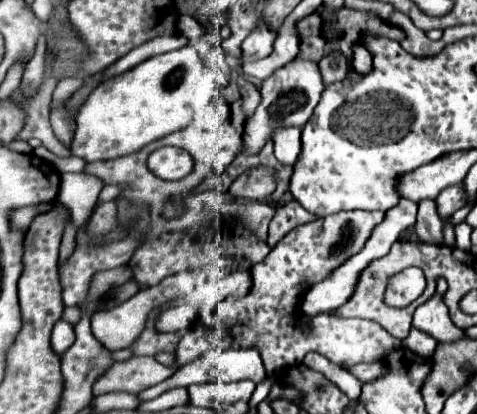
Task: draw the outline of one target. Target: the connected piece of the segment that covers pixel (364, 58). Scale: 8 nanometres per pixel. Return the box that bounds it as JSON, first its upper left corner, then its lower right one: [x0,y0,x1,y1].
[354,44,372,74]

